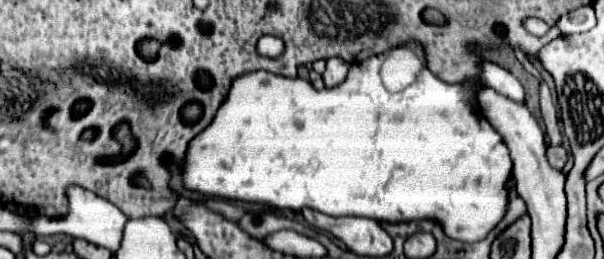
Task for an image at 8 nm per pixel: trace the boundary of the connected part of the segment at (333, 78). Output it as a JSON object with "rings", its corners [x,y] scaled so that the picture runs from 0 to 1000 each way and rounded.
{"rings":[[[543,224],[540,232],[540,278],[533,286],[533,301],[536,301],[540,332],[550,340],[550,332],[560,332],[573,301],[576,270],[579,270],[579,247],[573,232],[566,232],[566,224]]]}

